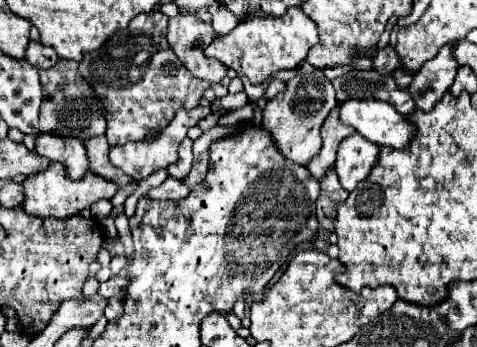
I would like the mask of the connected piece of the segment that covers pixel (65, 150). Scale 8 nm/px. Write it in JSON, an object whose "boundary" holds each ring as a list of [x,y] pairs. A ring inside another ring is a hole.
{"boundary":[[[37,133],[35,151],[49,161],[59,161],[67,167],[69,177],[79,179],[89,171],[83,143],[77,137],[59,137],[55,133]]]}

